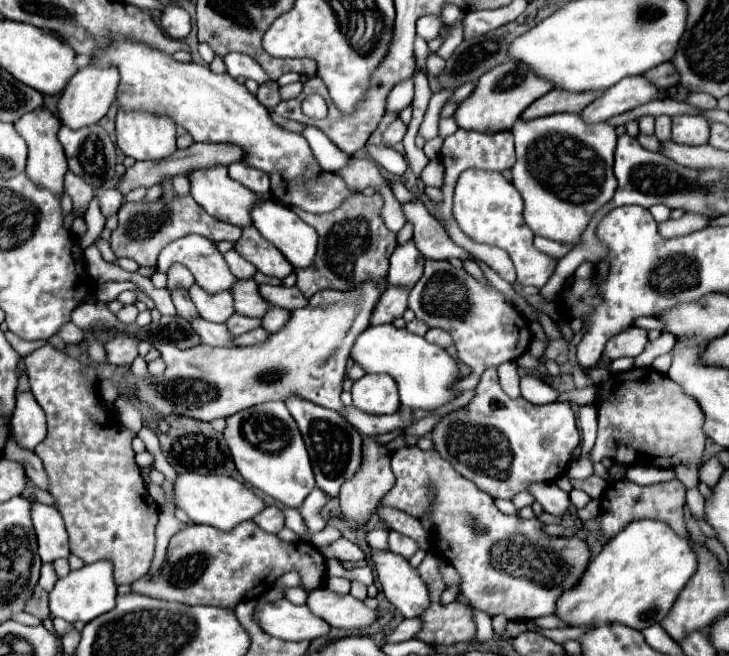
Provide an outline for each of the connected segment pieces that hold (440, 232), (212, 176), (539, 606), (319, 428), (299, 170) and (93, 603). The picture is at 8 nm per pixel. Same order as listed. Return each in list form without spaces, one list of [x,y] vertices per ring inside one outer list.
[[[421,200],[403,204],[407,222],[415,226],[413,238],[419,246],[419,252],[431,260],[447,260],[451,256],[455,258],[469,258],[469,254],[459,248],[445,232],[445,228],[427,212]]]
[[[211,166],[211,168],[195,168],[187,172],[187,178],[191,182],[191,196],[199,206],[205,208],[211,216],[217,220],[235,224],[235,226],[247,226],[251,224],[251,208],[263,200],[259,200],[253,192],[249,192],[243,184],[235,182],[227,174],[227,166]]]
[[[411,446],[393,452],[393,474],[397,482],[379,502],[379,506],[403,510],[415,518],[421,518],[427,510],[427,492],[431,486],[435,486],[437,498],[433,508],[431,538],[439,538],[439,546],[433,546],[433,550],[455,566],[461,576],[461,592],[471,600],[475,610],[481,610],[489,616],[503,614],[517,622],[549,616],[555,614],[557,590],[561,596],[585,574],[591,558],[591,548],[585,540],[577,536],[549,536],[543,532],[543,522],[539,518],[525,520],[521,516],[507,516],[499,512],[487,492],[463,478],[447,460],[439,458],[435,450],[419,450],[417,446]]]
[[[289,398],[285,402],[285,406],[291,412],[291,416],[295,418],[295,422],[299,424],[299,430],[303,434],[307,452],[311,456],[317,488],[323,490],[329,498],[335,498],[339,494],[341,484],[347,478],[351,478],[351,474],[355,474],[355,470],[359,470],[363,438],[349,422],[343,422],[343,418],[339,418],[339,414],[333,410],[315,406],[311,402],[303,402],[301,398]]]
[[[111,36],[107,44],[95,48],[89,64],[97,68],[115,66],[119,70],[119,108],[169,116],[177,126],[185,128],[195,142],[231,142],[241,146],[247,154],[243,162],[261,168],[271,176],[271,194],[275,202],[323,214],[335,210],[351,196],[337,174],[317,166],[307,140],[301,134],[281,130],[271,120],[267,108],[229,74],[215,74],[209,66],[195,62],[177,62],[171,54],[155,50],[145,42],[117,36]]]
[[[107,560],[83,566],[81,570],[69,572],[65,578],[55,582],[55,588],[49,592],[49,610],[55,618],[63,618],[65,622],[91,622],[93,618],[109,612],[115,606],[117,586],[113,582],[113,566]]]

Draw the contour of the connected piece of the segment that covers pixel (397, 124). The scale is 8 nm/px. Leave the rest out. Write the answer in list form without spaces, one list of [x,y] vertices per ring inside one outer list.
[[[395,118],[395,122],[385,130],[383,140],[385,140],[385,144],[387,144],[387,146],[395,146],[397,142],[401,142],[401,140],[403,140],[405,132],[407,132],[407,126],[401,122],[401,118]]]

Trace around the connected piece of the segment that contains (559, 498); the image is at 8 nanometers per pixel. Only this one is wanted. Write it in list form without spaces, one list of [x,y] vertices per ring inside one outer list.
[[[531,482],[527,486],[527,492],[543,506],[545,512],[553,516],[563,516],[563,512],[569,506],[569,494],[563,492],[557,484],[553,482]]]

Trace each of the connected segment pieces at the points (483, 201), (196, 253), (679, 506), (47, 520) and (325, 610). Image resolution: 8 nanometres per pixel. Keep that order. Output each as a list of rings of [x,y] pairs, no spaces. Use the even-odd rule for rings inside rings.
[[[465,170],[455,188],[455,204],[453,214],[461,230],[477,242],[491,244],[503,248],[513,260],[517,282],[523,286],[541,288],[547,284],[549,276],[555,270],[557,260],[539,252],[533,246],[533,232],[523,220],[523,200],[517,188],[503,178],[503,174],[485,172],[485,170]]]
[[[189,234],[189,236],[177,238],[177,240],[173,240],[171,244],[167,244],[167,246],[161,250],[159,262],[157,262],[157,270],[163,272],[163,274],[167,274],[167,270],[169,270],[173,264],[183,264],[183,266],[195,276],[195,282],[197,282],[203,290],[209,290],[209,294],[217,294],[219,290],[231,290],[233,282],[237,280],[237,278],[229,272],[229,266],[227,266],[227,262],[223,260],[223,254],[217,250],[215,242],[209,240],[209,238],[197,236],[197,234]]]
[[[679,480],[659,482],[659,484],[651,484],[651,486],[635,486],[635,484],[631,484],[631,488],[627,488],[627,494],[617,494],[615,490],[607,488],[603,498],[601,498],[601,530],[603,530],[603,534],[607,538],[613,538],[617,532],[621,532],[633,520],[655,518],[655,520],[667,522],[681,536],[687,536],[685,522],[683,522],[685,492],[687,492],[687,488]]]
[[[31,500],[31,520],[37,532],[41,560],[55,562],[57,558],[67,558],[69,556],[67,532],[59,510],[53,506],[45,506],[37,500]]]
[[[325,586],[309,592],[305,604],[315,616],[323,618],[333,628],[363,628],[369,626],[377,616],[375,610],[369,610],[361,600],[353,598],[351,594],[341,596]]]

